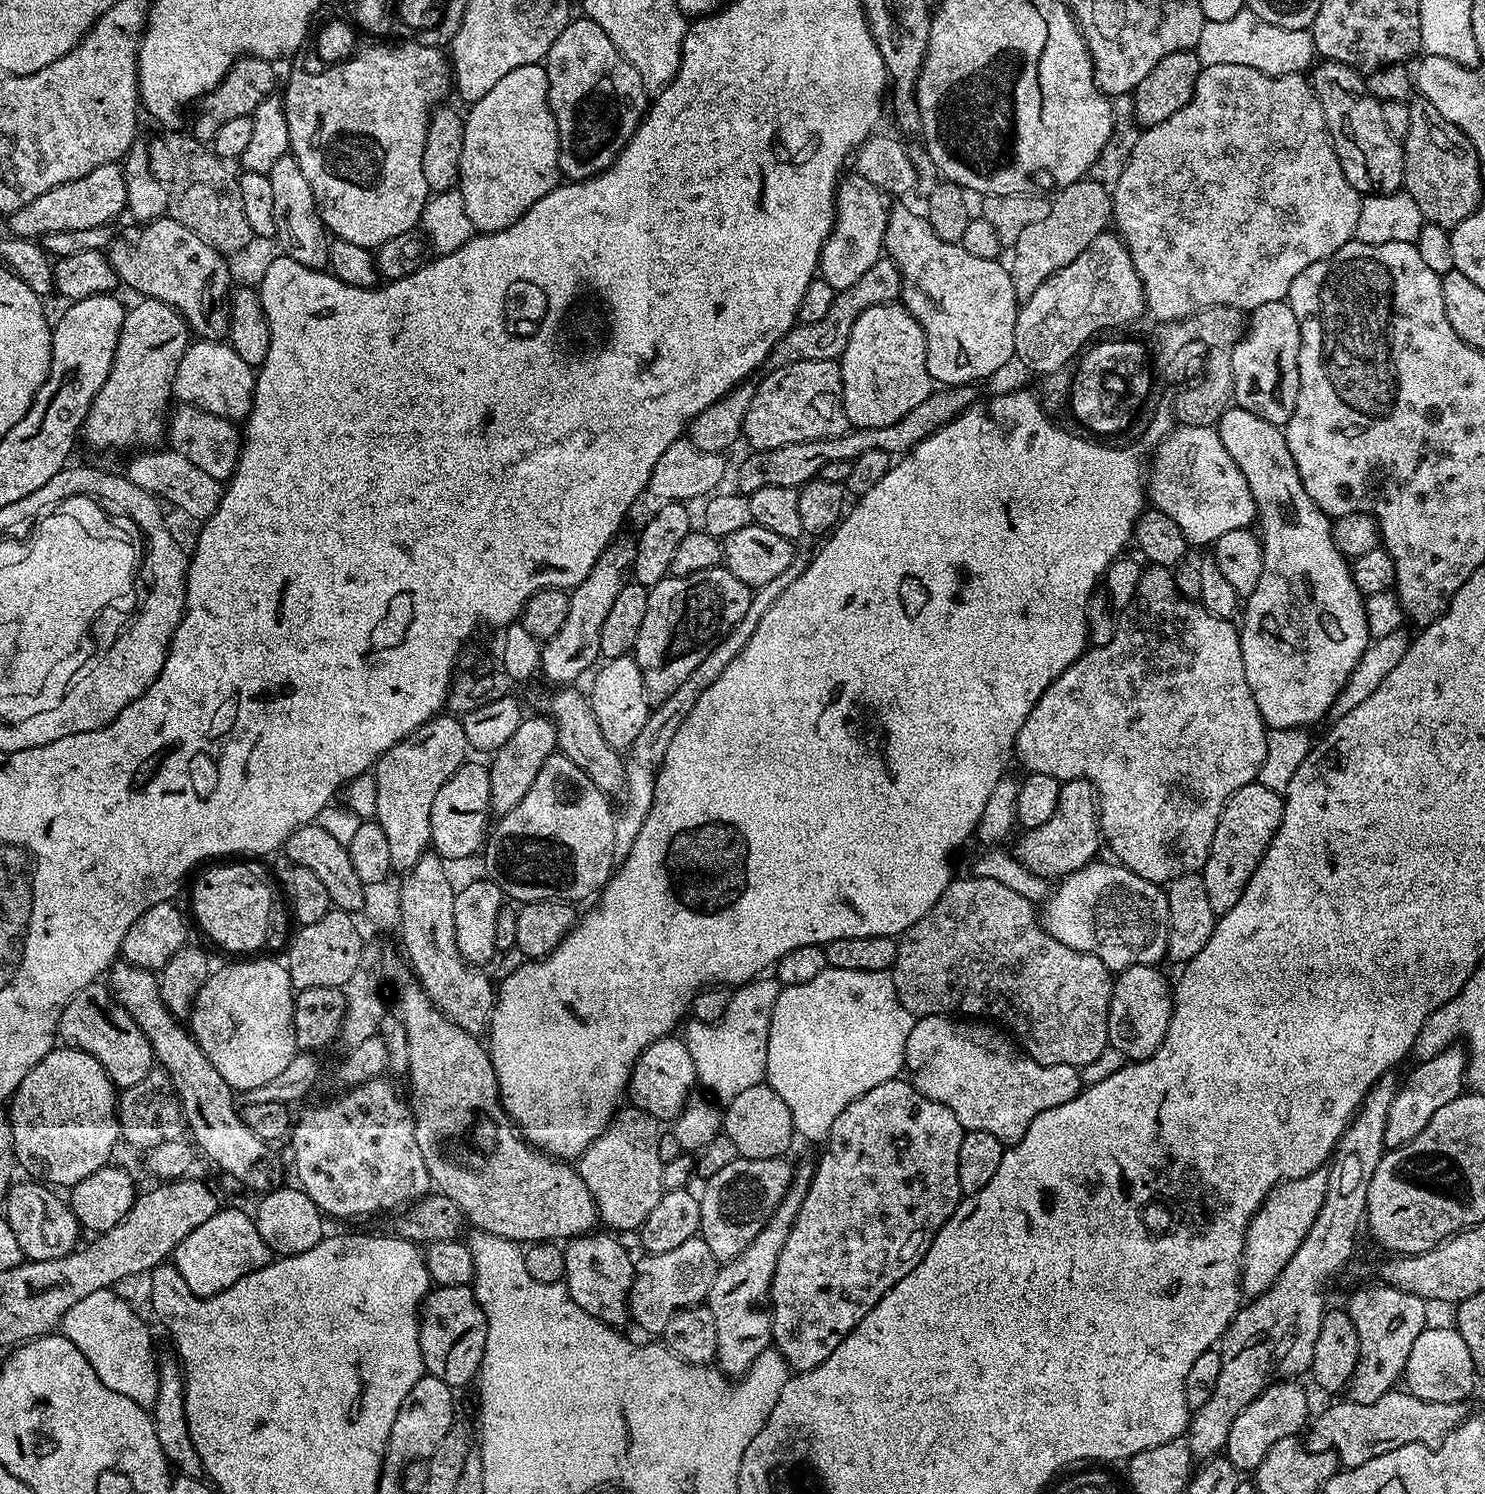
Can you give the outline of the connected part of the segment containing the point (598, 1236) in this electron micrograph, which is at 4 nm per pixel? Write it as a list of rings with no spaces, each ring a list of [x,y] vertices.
[[[604,1230],[573,1236],[563,1245],[566,1258],[564,1280],[569,1292],[579,1299],[582,1310],[586,1310],[586,1314],[598,1318],[603,1324],[619,1329],[624,1326],[620,1324],[627,1325],[630,1320],[628,1295],[632,1289],[632,1279],[636,1276],[636,1265],[634,1256],[631,1256],[615,1239],[619,1240],[615,1235]]]

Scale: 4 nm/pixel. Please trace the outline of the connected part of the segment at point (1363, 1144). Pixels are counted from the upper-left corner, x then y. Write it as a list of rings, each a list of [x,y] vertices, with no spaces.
[[[1389,1074],[1376,1083],[1376,1085],[1364,1095],[1364,1100],[1361,1102],[1359,1109],[1355,1116],[1352,1117],[1349,1125],[1345,1128],[1344,1133],[1340,1135],[1340,1140],[1336,1144],[1336,1150],[1330,1157],[1330,1163],[1327,1165],[1326,1171],[1328,1173],[1328,1181],[1326,1182],[1326,1198],[1322,1198],[1322,1210],[1318,1210],[1318,1218],[1314,1218],[1314,1226],[1310,1226],[1310,1230],[1306,1232],[1306,1238],[1298,1246],[1298,1250],[1294,1250],[1294,1258],[1290,1258],[1290,1262],[1286,1262],[1286,1266],[1282,1270],[1282,1274],[1278,1274],[1269,1288],[1265,1290],[1260,1296],[1255,1297],[1251,1302],[1245,1303],[1240,1311],[1230,1322],[1230,1326],[1224,1331],[1223,1339],[1219,1341],[1218,1351],[1222,1358],[1222,1370],[1218,1373],[1218,1384],[1214,1386],[1214,1394],[1210,1394],[1210,1398],[1203,1404],[1202,1407],[1195,1409],[1191,1413],[1188,1421],[1188,1446],[1192,1451],[1193,1457],[1196,1458],[1211,1458],[1217,1454],[1225,1451],[1228,1443],[1228,1435],[1230,1434],[1230,1426],[1234,1422],[1234,1418],[1238,1414],[1242,1414],[1242,1410],[1246,1410],[1246,1406],[1250,1406],[1250,1402],[1254,1402],[1254,1398],[1258,1398],[1258,1394],[1262,1394],[1269,1384],[1278,1380],[1291,1380],[1293,1378],[1300,1378],[1300,1375],[1307,1373],[1314,1362],[1314,1342],[1318,1342],[1318,1330],[1322,1326],[1322,1318],[1326,1311],[1326,1303],[1324,1304],[1324,1279],[1327,1276],[1332,1276],[1336,1271],[1343,1269],[1345,1265],[1353,1259],[1352,1251],[1356,1248],[1356,1235],[1359,1234],[1360,1228],[1362,1232],[1362,1221],[1366,1216],[1366,1190],[1370,1190],[1370,1178],[1374,1178],[1374,1170],[1378,1170],[1378,1162],[1384,1157],[1384,1135],[1386,1134],[1386,1114],[1390,1112],[1390,1102],[1394,1102],[1396,1097],[1396,1089],[1398,1087],[1398,1080],[1395,1080],[1395,1075]]]

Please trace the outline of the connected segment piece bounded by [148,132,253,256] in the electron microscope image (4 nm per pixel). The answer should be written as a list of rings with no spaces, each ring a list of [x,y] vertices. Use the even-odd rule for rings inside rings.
[[[189,133],[170,134],[164,138],[150,140],[148,144],[150,170],[164,185],[167,192],[167,210],[165,215],[192,230],[207,245],[229,256],[244,248],[253,239],[250,224],[243,209],[242,192],[239,177],[229,168],[229,163],[221,160],[203,141],[196,140]]]

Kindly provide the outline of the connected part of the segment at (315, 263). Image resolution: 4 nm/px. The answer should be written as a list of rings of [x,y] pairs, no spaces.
[[[289,154],[278,158],[266,175],[270,178],[270,195],[274,197],[274,230],[279,251],[307,268],[327,269],[330,233],[316,209],[314,190],[310,190],[306,174],[302,174],[298,162]]]

